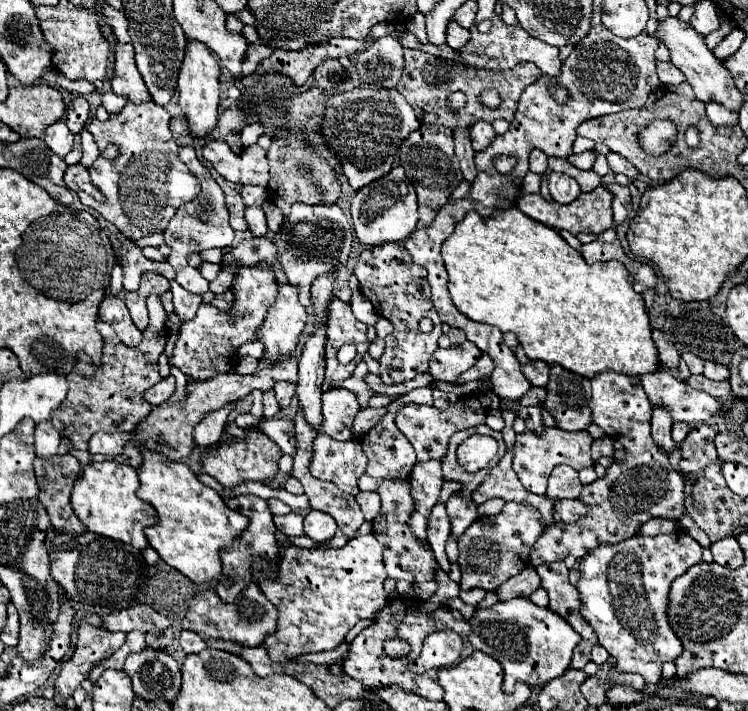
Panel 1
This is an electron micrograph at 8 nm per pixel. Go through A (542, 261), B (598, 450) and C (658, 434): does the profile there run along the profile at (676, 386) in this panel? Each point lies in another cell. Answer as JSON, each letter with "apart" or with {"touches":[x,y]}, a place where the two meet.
{"A":{"touches":[649,372]},"B":"apart","C":{"touches":[666,410]}}

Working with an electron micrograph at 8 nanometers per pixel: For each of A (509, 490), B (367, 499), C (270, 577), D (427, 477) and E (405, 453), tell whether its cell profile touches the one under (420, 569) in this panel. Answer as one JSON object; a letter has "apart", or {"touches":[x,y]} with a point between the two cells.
{"A":"apart","B":{"touches":[380,505]},"C":{"touches":[382,552]},"D":{"touches":[412,513]},"E":{"touches":[390,479]}}

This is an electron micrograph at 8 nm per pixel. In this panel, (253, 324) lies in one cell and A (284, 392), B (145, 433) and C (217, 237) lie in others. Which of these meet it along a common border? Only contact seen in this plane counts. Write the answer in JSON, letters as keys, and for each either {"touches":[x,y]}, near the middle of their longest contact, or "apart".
{"A":"apart","B":{"touches":[211,378]},"C":"apart"}

